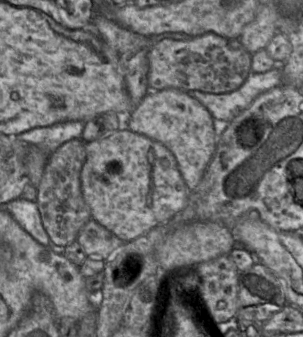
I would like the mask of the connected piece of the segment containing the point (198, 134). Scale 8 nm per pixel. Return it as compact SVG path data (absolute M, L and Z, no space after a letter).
M176 88L149 91L124 117L127 129L153 139L170 150L189 191L194 190L200 183L213 158L220 128L227 123L214 120L198 100L188 92Z

